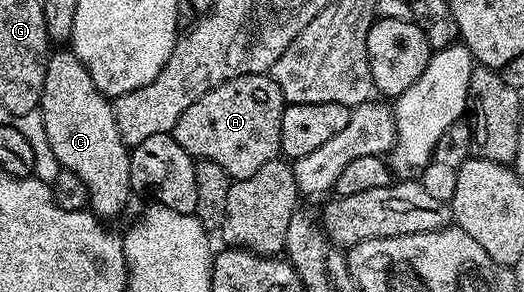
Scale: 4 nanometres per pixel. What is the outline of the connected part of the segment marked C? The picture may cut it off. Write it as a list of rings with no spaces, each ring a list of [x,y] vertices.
[[[73,49],[53,51],[44,72],[44,92],[40,103],[42,134],[50,154],[61,169],[76,172],[88,188],[89,209],[103,220],[111,220],[132,198],[130,188],[130,150],[116,128],[111,99],[101,94],[80,64]]]

